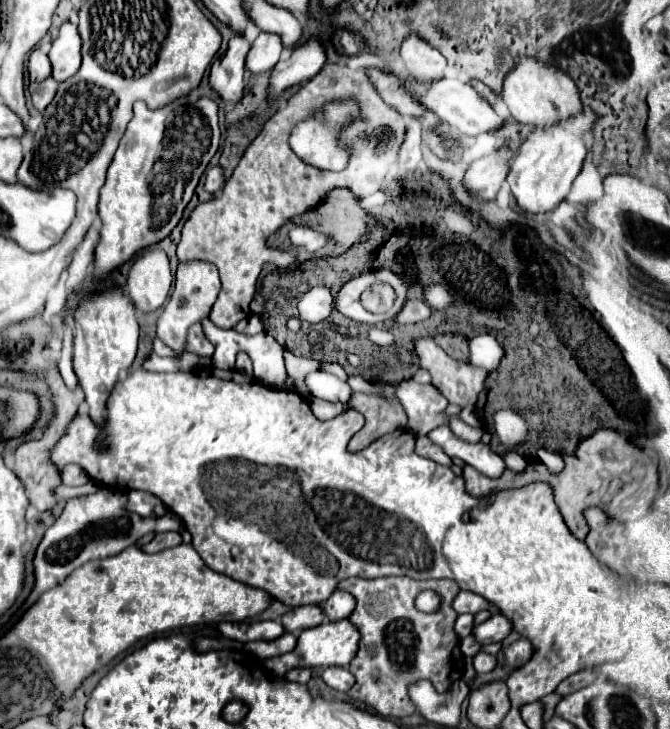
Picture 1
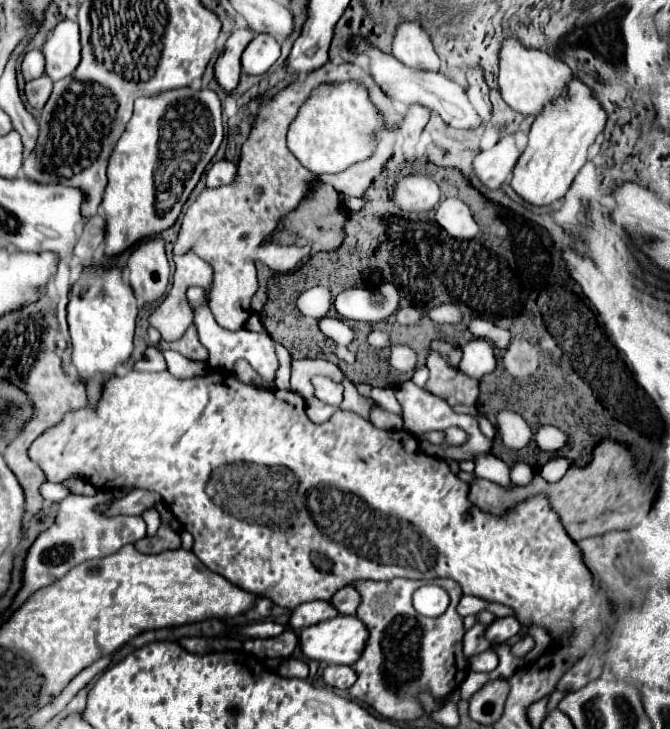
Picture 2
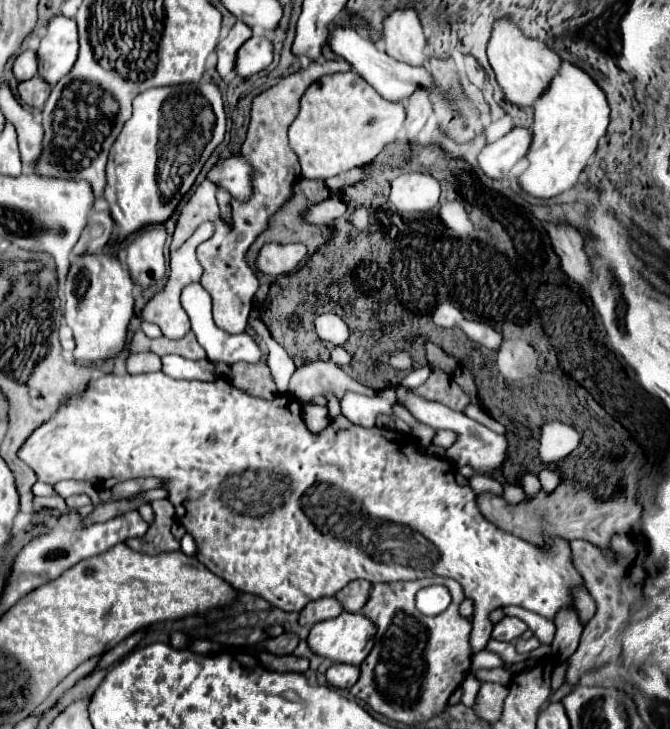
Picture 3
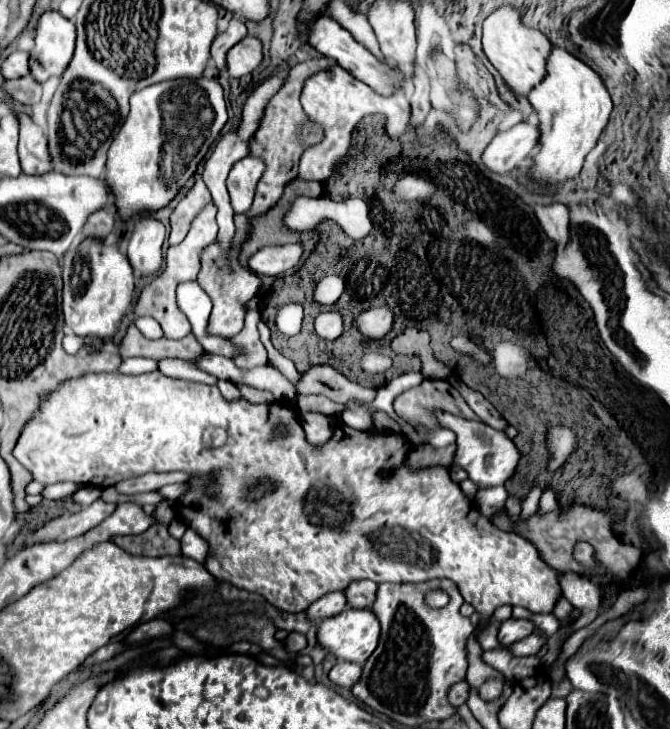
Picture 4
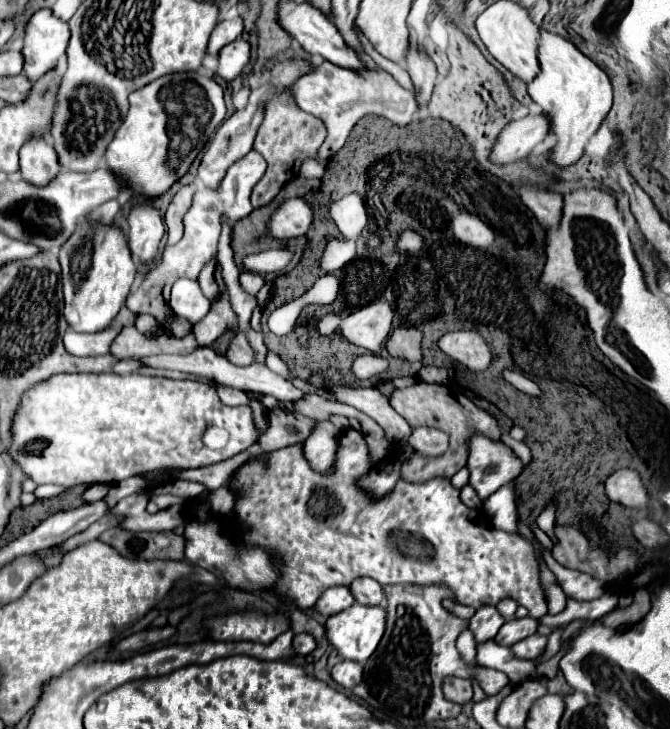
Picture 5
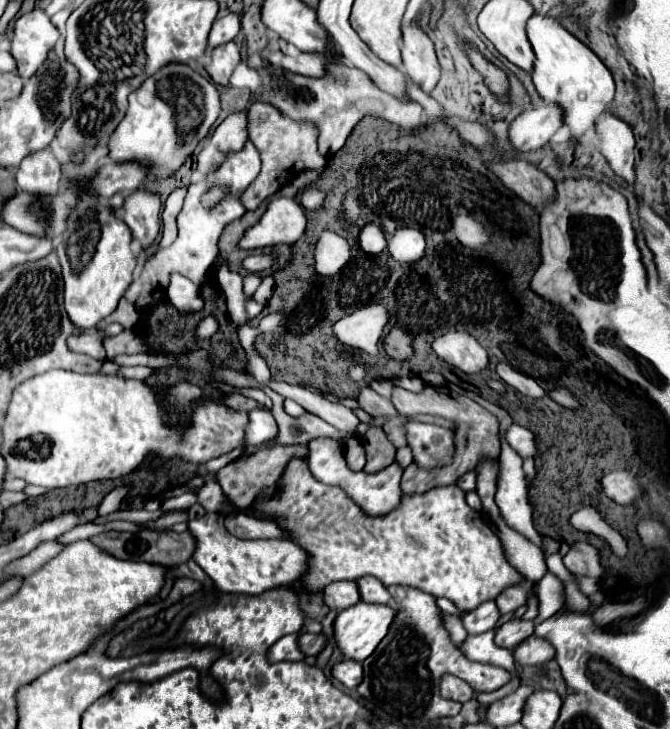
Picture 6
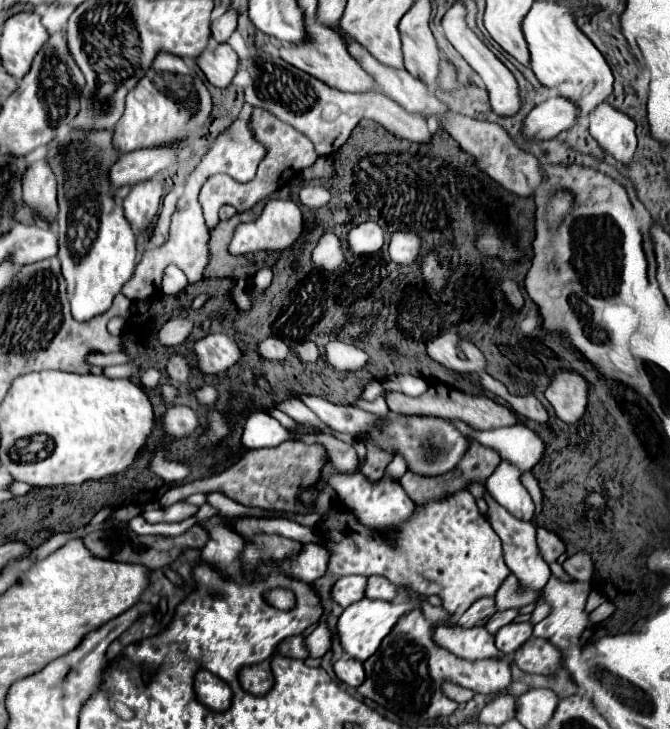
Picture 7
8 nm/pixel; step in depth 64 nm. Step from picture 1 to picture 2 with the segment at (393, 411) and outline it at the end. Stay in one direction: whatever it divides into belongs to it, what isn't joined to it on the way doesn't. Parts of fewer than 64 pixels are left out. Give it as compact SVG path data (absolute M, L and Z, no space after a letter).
M372 406L370 422L372 422L372 426L376 426L380 430L400 430L404 426L402 416L392 414L392 412L384 410L382 406Z

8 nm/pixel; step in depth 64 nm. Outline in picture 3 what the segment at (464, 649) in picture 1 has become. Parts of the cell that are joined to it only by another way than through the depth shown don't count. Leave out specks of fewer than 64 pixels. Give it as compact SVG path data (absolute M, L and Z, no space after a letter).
M164 372L150 374L106 374L98 380L90 380L88 390L80 398L68 400L52 420L42 424L20 448L20 458L38 474L40 482L56 484L60 480L86 480L98 490L110 490L114 484L136 478L158 478L162 480L162 488L168 492L168 500L176 510L178 522L186 528L188 534L196 540L196 558L216 576L232 584L240 592L256 594L268 600L272 606L286 612L300 612L308 602L334 596L352 580L368 580L368 582L396 582L396 580L418 580L426 576L446 576L460 582L464 596L474 600L474 618L470 632L470 648L472 654L485 649L493 625L488 623L488 614L500 606L522 606L534 614L544 616L546 620L554 620L556 614L564 608L574 608L574 590L584 586L584 578L576 572L572 564L572 548L564 544L564 540L556 540L552 552L540 552L536 544L528 544L528 540L520 540L496 524L488 522L476 508L474 490L466 484L458 484L454 474L450 472L450 462L446 458L424 456L420 448L408 434L388 428L364 428L350 422L344 414L332 418L332 422L322 432L310 432L310 428L302 420L302 404L290 394L276 394L274 398L256 398L240 388L236 388L228 378L216 376L214 382L200 380L174 380Z

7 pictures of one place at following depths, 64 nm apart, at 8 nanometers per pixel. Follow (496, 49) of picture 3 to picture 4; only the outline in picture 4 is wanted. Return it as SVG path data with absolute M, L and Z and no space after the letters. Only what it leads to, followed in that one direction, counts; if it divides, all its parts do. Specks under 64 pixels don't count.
M498 8L484 20L482 44L484 44L486 58L492 62L492 66L498 70L498 74L502 76L506 86L516 96L526 98L528 92L536 84L540 84L540 80L544 80L544 76L548 74L546 72L546 64L548 64L548 56L550 56L548 38L538 30L526 28L520 20L518 10L514 10L514 8Z

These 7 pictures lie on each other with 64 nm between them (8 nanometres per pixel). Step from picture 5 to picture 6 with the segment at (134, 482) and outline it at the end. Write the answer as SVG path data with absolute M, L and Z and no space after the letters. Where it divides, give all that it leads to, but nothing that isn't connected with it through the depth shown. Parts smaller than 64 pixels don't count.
M124 486L114 488L112 492L108 492L108 496L104 496L104 500L102 500L102 504L100 504L100 516L106 516L106 514L118 510L118 506L120 506L120 502L124 500L126 494L128 494L128 488L124 488Z

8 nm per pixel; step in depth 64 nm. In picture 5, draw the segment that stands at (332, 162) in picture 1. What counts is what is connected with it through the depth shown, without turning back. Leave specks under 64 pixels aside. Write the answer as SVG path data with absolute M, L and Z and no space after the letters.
M322 62L314 72L298 78L290 88L294 92L296 104L304 112L320 118L328 130L324 144L318 148L318 160L304 160L300 168L302 178L322 178L326 172L326 164L322 164L320 160L330 160L344 146L354 124L366 114L380 114L396 126L408 126L412 122L412 116L416 116L418 112L418 104L412 98L412 92L402 88L388 72L354 72L332 62Z

